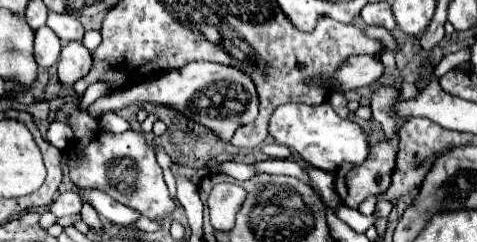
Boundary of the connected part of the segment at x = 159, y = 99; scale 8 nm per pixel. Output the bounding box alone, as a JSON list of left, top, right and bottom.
[88,61,260,141]

